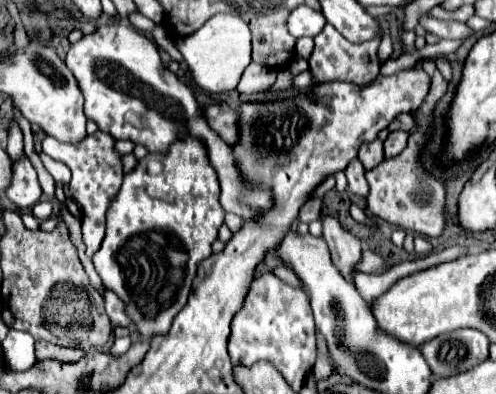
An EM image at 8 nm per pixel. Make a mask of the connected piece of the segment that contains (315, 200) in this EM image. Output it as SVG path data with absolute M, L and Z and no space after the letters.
M312 197L312 199L308 199L308 201L302 205L302 209L300 209L300 221L310 223L310 221L320 219L322 207L324 207L322 197Z

